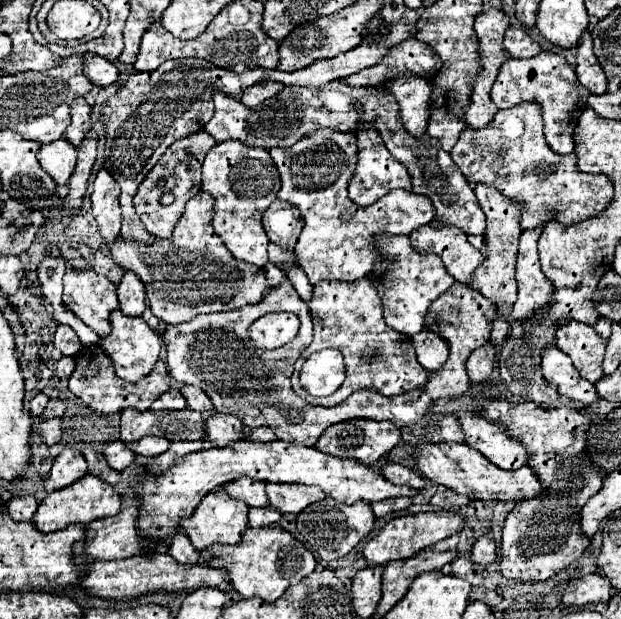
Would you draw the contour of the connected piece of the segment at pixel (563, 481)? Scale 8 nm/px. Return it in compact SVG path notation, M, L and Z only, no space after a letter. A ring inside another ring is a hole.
M493 399L481 409L481 415L503 427L511 439L525 445L529 451L529 465L537 469L537 477L545 481L545 495L535 501L515 505L507 515L503 527L503 543L499 553L499 571L507 579L519 581L545 581L577 561L589 547L589 539L581 533L579 511L589 497L593 497L603 479L589 471L585 465L585 429L591 425L589 417L579 415L575 405L561 405L543 409L531 401L507 401Z

